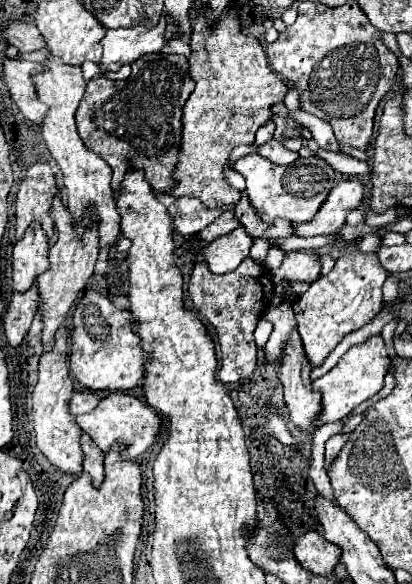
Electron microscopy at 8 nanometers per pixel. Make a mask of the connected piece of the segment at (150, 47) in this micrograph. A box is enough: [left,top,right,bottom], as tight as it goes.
[99,20,163,74]

